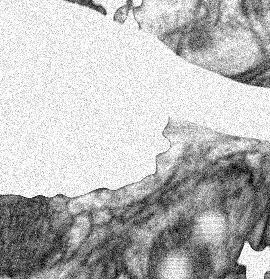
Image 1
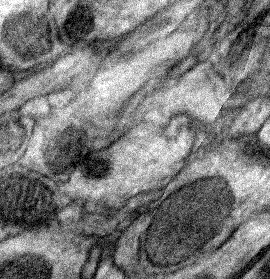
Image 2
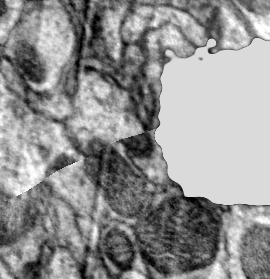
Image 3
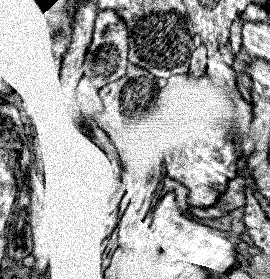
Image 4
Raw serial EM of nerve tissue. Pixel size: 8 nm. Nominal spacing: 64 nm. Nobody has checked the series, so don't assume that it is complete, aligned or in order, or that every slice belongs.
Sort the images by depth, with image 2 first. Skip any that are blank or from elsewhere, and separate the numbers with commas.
2, 4, 1, 3

